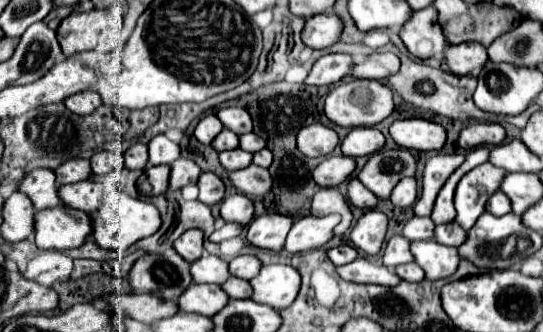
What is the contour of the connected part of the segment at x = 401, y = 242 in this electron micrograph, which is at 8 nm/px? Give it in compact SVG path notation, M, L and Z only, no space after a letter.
M402 235L390 237L388 243L386 243L382 259L384 259L386 267L398 267L402 263L414 261L414 257L410 253L410 241L406 237L402 237Z

